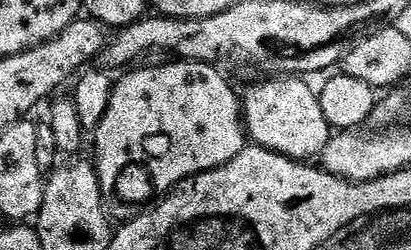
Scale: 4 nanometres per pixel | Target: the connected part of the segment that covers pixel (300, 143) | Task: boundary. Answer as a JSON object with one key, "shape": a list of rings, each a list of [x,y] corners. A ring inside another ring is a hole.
{"shape":[[[282,75],[262,81],[244,93],[244,124],[249,140],[265,149],[295,159],[314,159],[330,142],[332,130],[320,111],[318,94],[294,75]]]}

